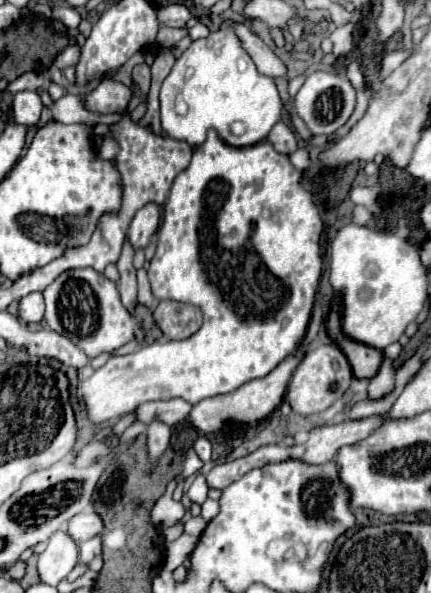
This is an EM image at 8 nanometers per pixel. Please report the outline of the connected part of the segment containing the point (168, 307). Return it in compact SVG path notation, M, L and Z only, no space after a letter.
M161 301L153 317L167 339L187 339L201 327L201 311L179 301Z

